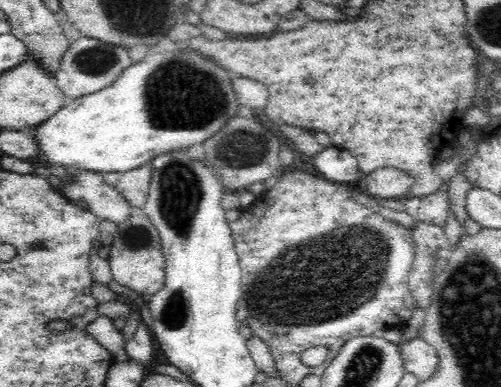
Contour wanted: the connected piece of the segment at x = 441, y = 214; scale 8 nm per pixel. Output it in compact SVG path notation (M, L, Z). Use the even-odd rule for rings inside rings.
M448 181L428 196L404 200L406 213L415 221L430 222L436 226L444 227L446 218L448 218L448 200L450 199L447 190Z

